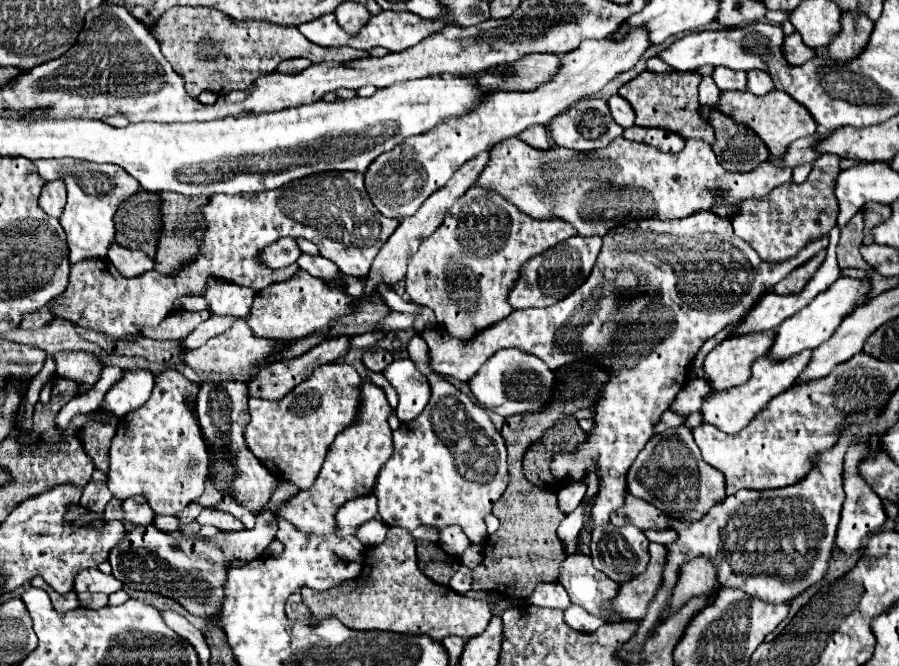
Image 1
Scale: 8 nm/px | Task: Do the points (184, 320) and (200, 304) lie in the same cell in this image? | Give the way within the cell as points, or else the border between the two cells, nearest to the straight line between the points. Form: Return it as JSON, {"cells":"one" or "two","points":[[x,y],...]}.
{"cells":"two","points":[[174,310],[184,309],[191,312],[200,312],[201,310],[208,310]]}

